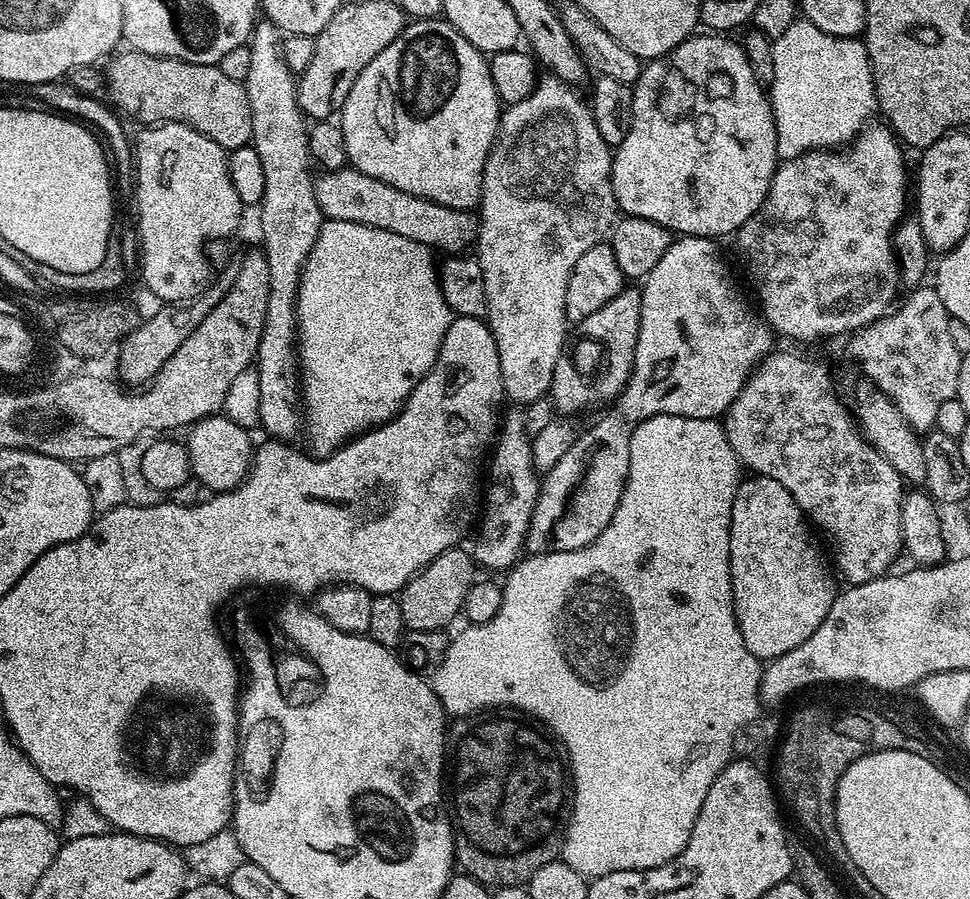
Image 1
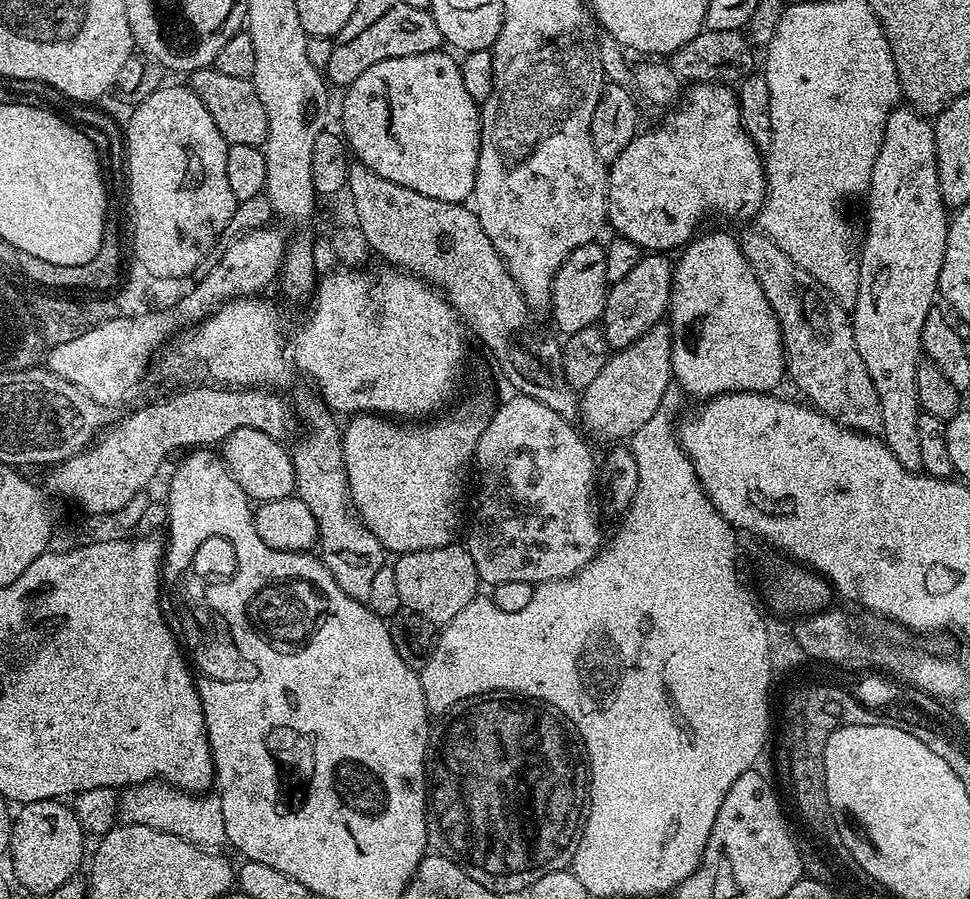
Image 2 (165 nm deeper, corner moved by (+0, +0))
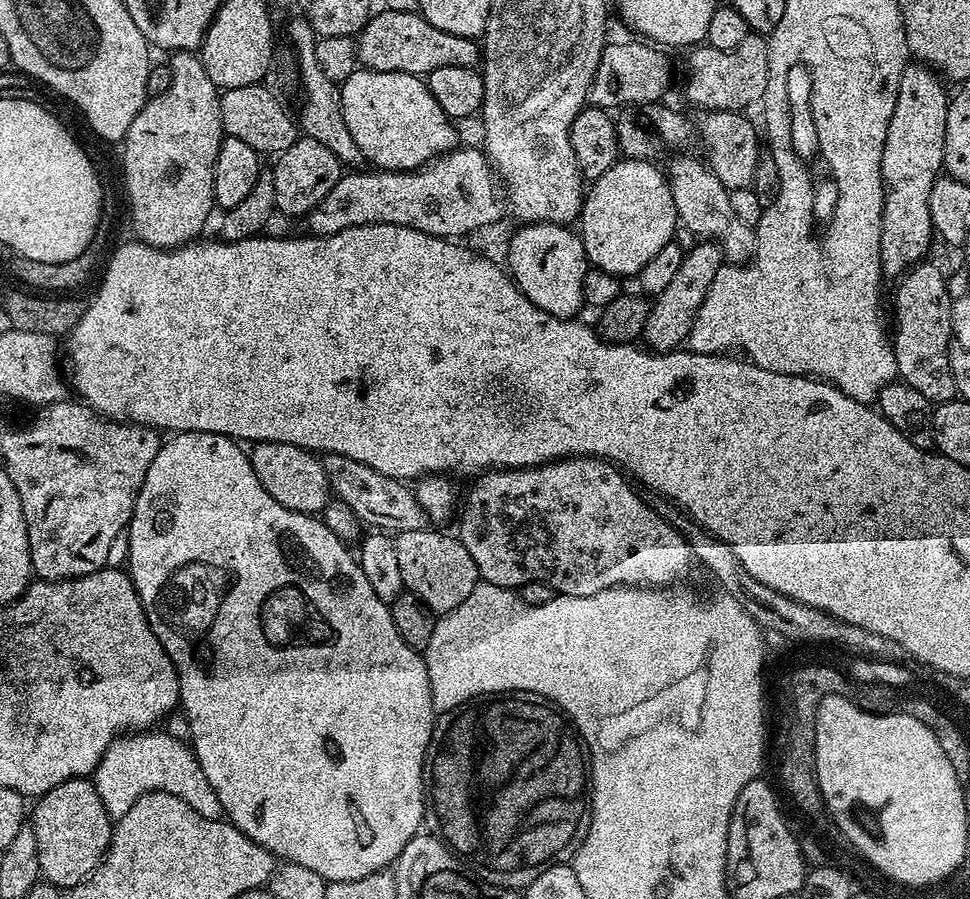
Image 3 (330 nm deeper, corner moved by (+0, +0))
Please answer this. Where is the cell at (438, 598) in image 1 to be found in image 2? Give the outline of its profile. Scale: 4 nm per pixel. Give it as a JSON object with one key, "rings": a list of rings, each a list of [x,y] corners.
{"rings":[[[453,542],[430,550],[401,552],[391,565],[398,585],[398,598],[407,611],[422,614],[430,623],[443,626],[449,624],[454,614],[466,610],[482,588],[474,558],[470,558],[463,543]]]}

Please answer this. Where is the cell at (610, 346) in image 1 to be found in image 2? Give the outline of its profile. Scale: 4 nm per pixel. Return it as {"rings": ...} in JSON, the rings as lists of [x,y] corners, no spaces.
{"rings":[[[664,254],[641,255],[638,266],[622,278],[622,282],[611,285],[604,303],[602,327],[609,349],[619,350],[630,346],[646,330],[665,319],[668,311],[668,299],[672,295],[673,261]]]}

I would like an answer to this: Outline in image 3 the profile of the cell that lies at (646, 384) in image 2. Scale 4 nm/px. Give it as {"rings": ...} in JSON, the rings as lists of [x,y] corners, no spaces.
{"rings":[[[696,242],[684,253],[682,266],[678,266],[678,274],[670,281],[670,286],[662,290],[651,303],[646,326],[642,337],[643,343],[653,352],[671,352],[679,349],[687,341],[694,318],[706,298],[706,290],[710,290],[710,282],[714,282],[714,274],[722,267],[720,245],[715,242]]]}

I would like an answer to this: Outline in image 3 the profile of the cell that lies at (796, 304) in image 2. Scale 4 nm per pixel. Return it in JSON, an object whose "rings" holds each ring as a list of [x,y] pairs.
{"rings":[[[676,154],[666,167],[670,194],[674,198],[676,219],[684,224],[690,231],[704,242],[715,242],[720,245],[720,250],[725,261],[737,266],[751,261],[756,254],[756,234],[751,223],[743,224],[736,208],[732,205],[733,197],[728,189],[718,182],[718,178],[708,167],[707,163],[694,160],[688,156]]]}

